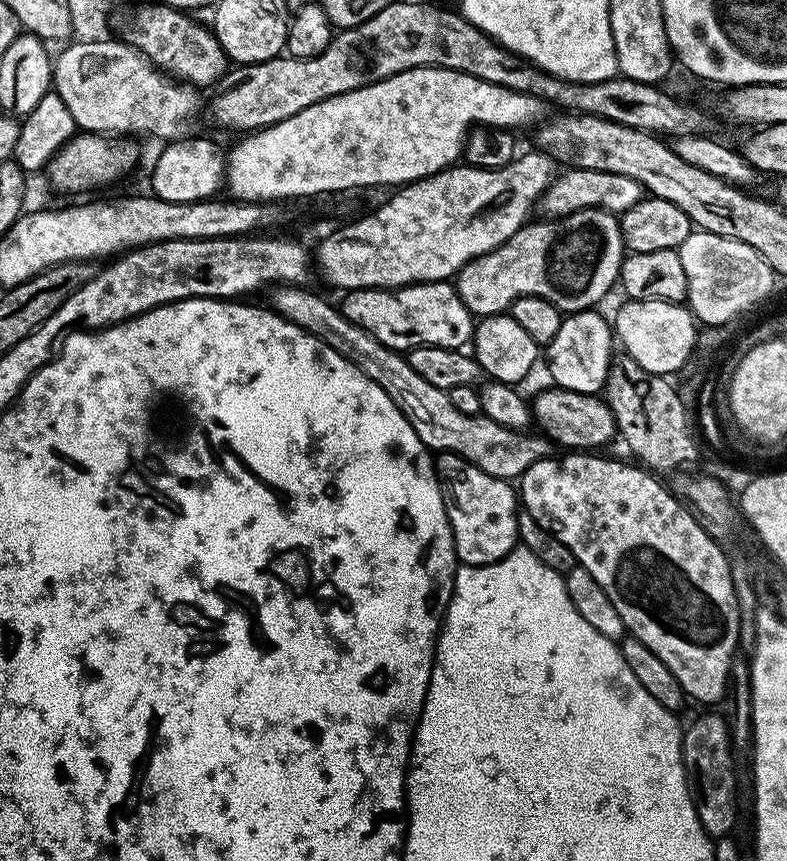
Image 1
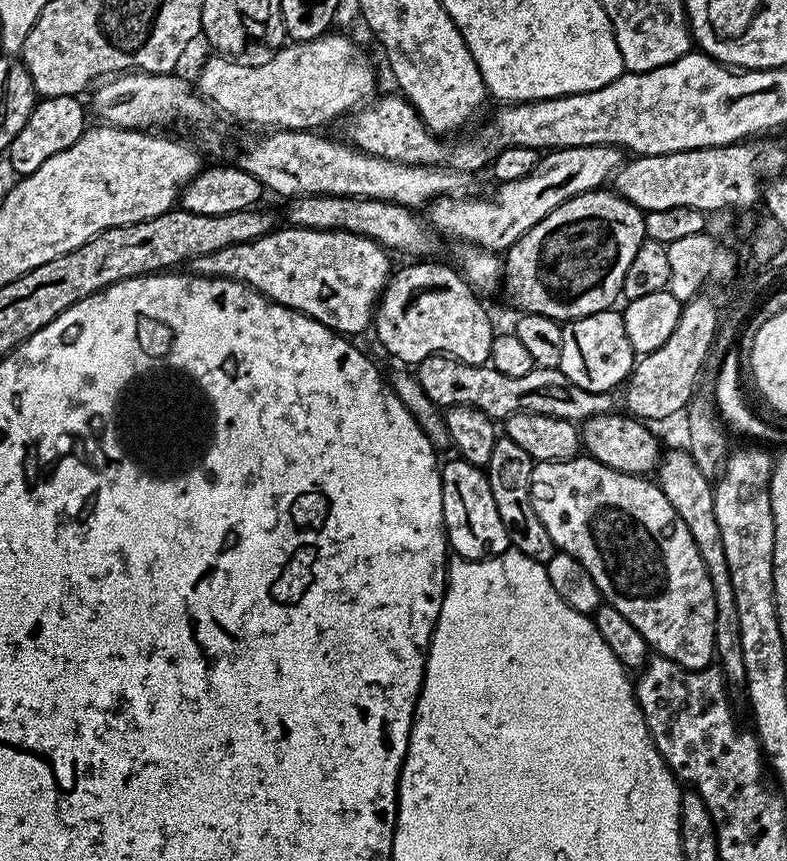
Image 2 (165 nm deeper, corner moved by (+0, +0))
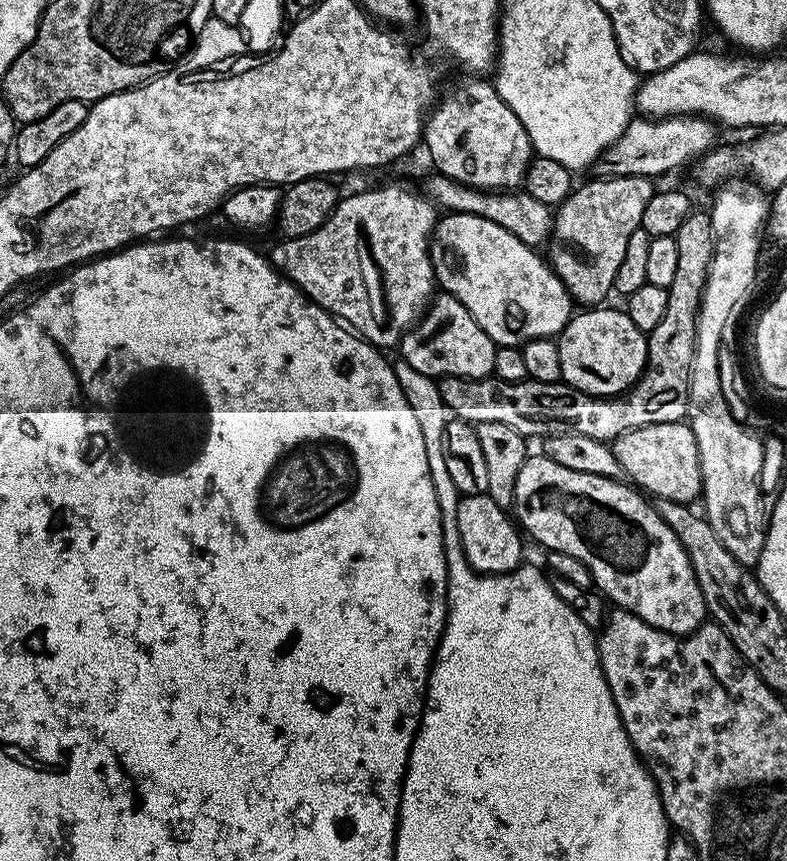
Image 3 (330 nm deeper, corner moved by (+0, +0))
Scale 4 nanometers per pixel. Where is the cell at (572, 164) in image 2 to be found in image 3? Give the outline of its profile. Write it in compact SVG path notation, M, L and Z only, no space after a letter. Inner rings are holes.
M666 116L663 118L633 118L626 130L596 160L597 177L647 176L657 178L663 172L672 172L683 164L691 165L705 152L717 147L717 125L703 116Z

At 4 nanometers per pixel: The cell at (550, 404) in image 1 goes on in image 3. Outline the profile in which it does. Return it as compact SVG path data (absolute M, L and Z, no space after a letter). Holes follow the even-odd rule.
M662 422L654 426L642 426L611 441L610 447L614 458L618 458L618 466L622 466L625 477L649 497L691 505L692 499L701 495L698 442L694 438L691 424Z

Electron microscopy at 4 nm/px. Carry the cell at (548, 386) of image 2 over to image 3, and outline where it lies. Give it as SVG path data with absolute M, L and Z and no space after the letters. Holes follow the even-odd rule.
M693 210L675 234L678 246L678 274L668 289L666 314L662 322L647 333L648 363L640 379L618 396L592 396L563 382L551 384L526 379L506 382L495 378L471 380L461 376L439 377L442 402L455 419L467 420L475 426L482 422L502 422L514 426L526 438L547 438L558 434L586 434L611 442L635 428L654 426L662 422L681 422L688 414L688 383L690 362L696 345L696 314L700 296L708 281L708 264L714 258L714 226L707 211Z

